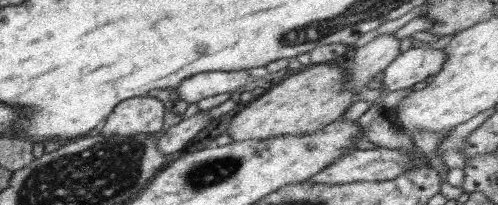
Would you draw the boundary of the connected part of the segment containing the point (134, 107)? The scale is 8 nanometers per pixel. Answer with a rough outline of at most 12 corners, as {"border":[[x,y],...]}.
{"border":[[146,94],[121,100],[99,134],[158,132],[167,110]]}

